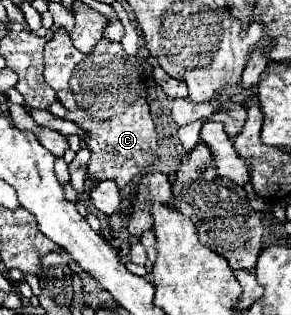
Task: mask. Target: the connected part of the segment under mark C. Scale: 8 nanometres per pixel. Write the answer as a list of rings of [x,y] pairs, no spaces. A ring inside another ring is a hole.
[[[59,29],[45,45],[45,81],[65,105],[67,121],[85,129],[87,149],[91,151],[89,177],[97,181],[111,179],[123,189],[135,175],[149,167],[157,153],[153,135],[153,117],[145,99],[143,73],[137,57],[127,55],[121,43],[101,39],[91,53],[81,53],[71,43],[65,29]]]

